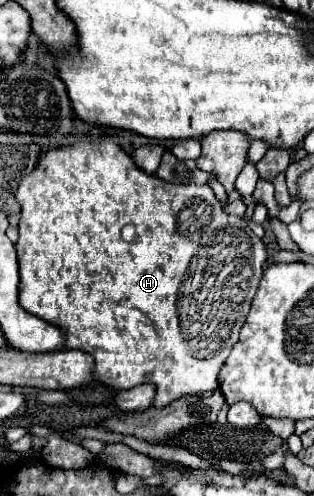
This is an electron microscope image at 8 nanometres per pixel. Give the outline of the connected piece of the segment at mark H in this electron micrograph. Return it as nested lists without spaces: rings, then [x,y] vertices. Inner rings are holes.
[[[84,137],[80,139],[76,145],[72,147],[62,147],[62,149],[56,149],[56,151],[48,151],[38,167],[26,175],[20,185],[18,185],[18,191],[16,191],[16,199],[18,203],[22,205],[22,211],[20,211],[20,237],[16,241],[16,251],[18,251],[18,265],[20,265],[20,285],[18,285],[18,303],[24,311],[28,311],[30,315],[36,315],[40,319],[44,319],[46,323],[62,329],[66,333],[64,337],[64,349],[80,349],[88,355],[94,357],[94,379],[106,387],[112,387],[112,389],[130,389],[130,387],[136,387],[136,385],[142,385],[142,383],[152,383],[156,387],[156,395],[154,395],[154,407],[166,407],[170,401],[176,401],[180,397],[186,397],[186,395],[206,395],[206,393],[214,393],[218,389],[218,373],[220,373],[220,367],[224,365],[224,361],[228,359],[232,347],[236,345],[238,341],[238,333],[240,333],[240,327],[244,325],[246,317],[248,317],[248,311],[250,311],[250,303],[256,295],[256,289],[258,289],[258,281],[262,277],[262,271],[264,271],[264,263],[266,263],[266,245],[248,229],[246,221],[240,219],[240,217],[234,217],[234,215],[228,215],[224,213],[222,205],[218,203],[214,191],[208,187],[208,185],[174,185],[174,183],[164,183],[164,181],[158,181],[158,177],[154,175],[146,175],[142,173],[130,155],[126,155],[122,151],[120,145],[116,145],[112,141],[112,137]]]

